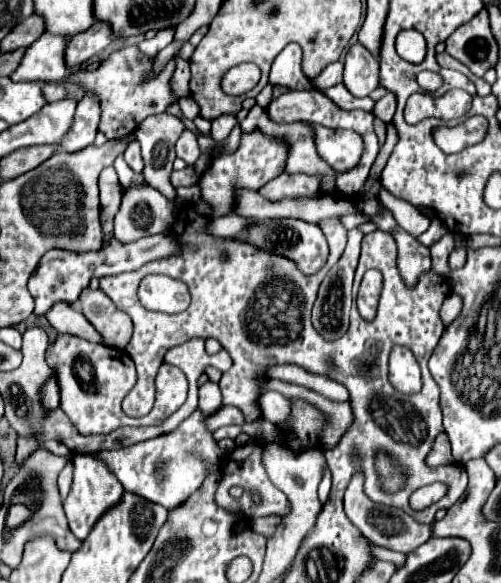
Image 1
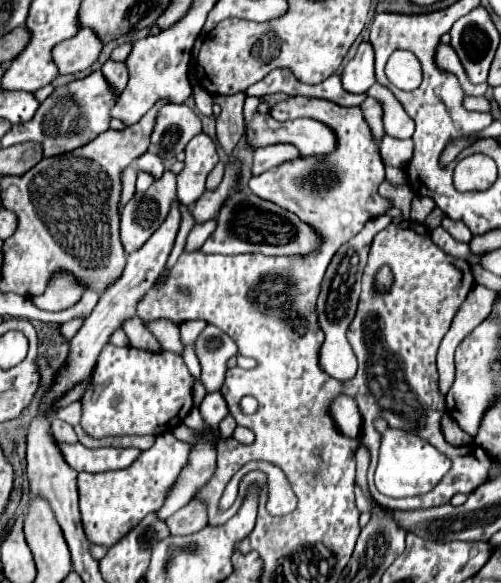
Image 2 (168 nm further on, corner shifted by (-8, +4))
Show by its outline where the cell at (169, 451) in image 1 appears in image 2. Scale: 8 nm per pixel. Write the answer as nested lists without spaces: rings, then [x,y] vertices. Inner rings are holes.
[[[57,441],[57,445],[69,467],[73,467],[75,471],[87,471],[87,473],[127,469],[141,453],[139,449],[115,449],[115,447],[85,449],[81,443],[69,445],[61,441]]]

